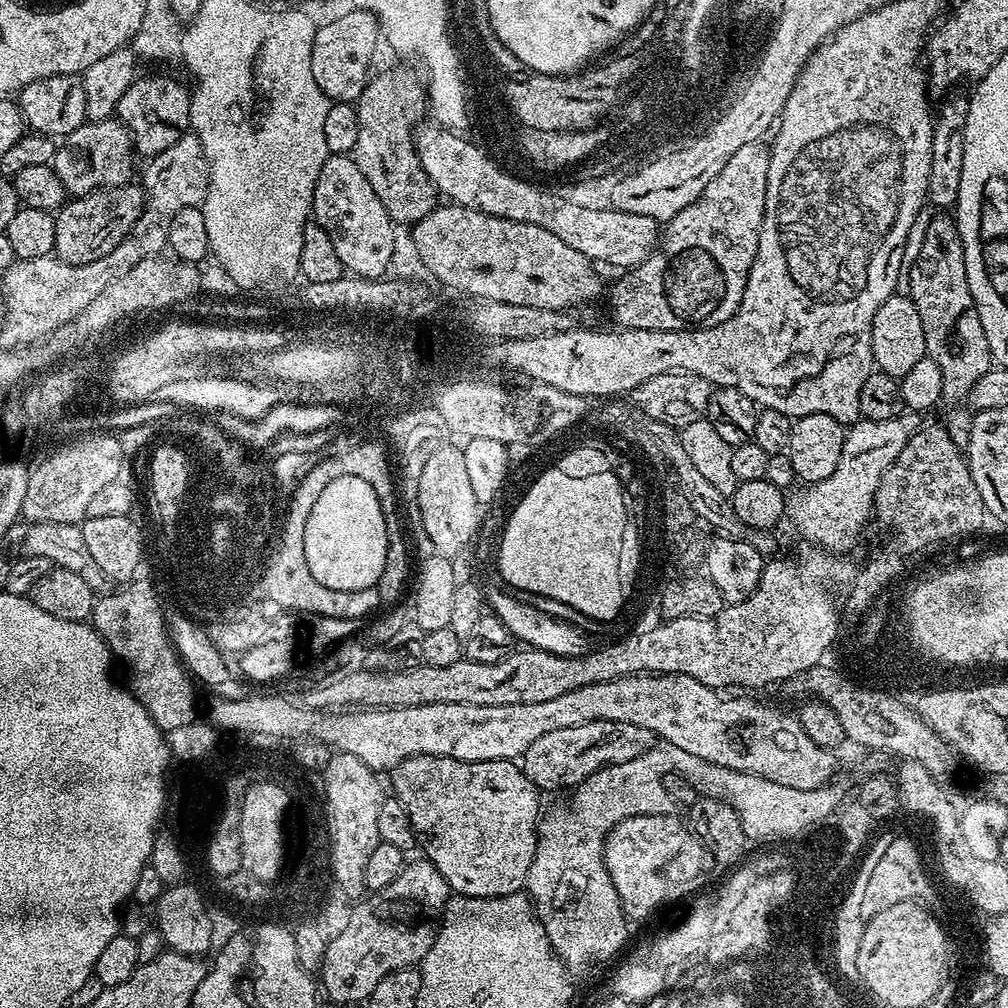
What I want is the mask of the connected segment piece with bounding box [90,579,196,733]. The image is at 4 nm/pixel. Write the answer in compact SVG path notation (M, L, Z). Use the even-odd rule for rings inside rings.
M137 579L125 583L117 592L100 596L92 607L90 623L103 638L117 661L124 663L128 671L127 687L136 697L150 718L165 733L183 724L193 723L196 704L192 701L194 680L186 671L180 656L170 646L168 628L165 624L165 605L160 605L160 596L147 584Z

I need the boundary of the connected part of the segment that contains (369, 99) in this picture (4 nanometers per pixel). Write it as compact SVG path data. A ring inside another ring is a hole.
M388 66L381 76L373 75L369 79L355 105L358 150L351 152L352 159L366 182L370 182L374 194L378 194L378 202L386 206L386 214L390 214L392 221L400 226L416 224L438 204L437 190L426 176L426 170L422 170L416 153L414 135L428 112L429 91L425 81Z

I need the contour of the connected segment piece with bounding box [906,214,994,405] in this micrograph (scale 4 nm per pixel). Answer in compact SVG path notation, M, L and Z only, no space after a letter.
M936 214L920 236L920 249L916 252L916 265L907 269L907 295L918 306L922 318L922 334L926 334L926 354L938 362L942 370L942 400L946 405L967 401L972 388L994 367L992 351L982 330L966 278L966 258L955 215Z

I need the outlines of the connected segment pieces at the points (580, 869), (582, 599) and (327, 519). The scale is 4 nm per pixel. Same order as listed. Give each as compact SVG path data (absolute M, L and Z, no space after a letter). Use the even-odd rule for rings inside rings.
M657 742L653 744L650 750L646 750L646 754L642 754L638 758L630 758L630 762L622 762L621 764L611 764L606 766L602 770L598 770L594 774L590 774L590 778L586 778L581 784L576 785L571 789L570 795L572 796L568 800L568 805L565 808L552 808L543 813L542 819L538 824L538 835L536 837L536 853L534 854L534 862L532 863L533 871L528 874L528 882L526 885L526 892L529 897L534 901L534 907L536 910L536 919L540 921L540 925L544 927L544 935L547 936L550 946L553 952L564 961L565 965L573 966L572 964L586 964L591 965L593 962L600 962L607 957L608 952L614 951L621 943L620 931L624 928L624 920L626 921L626 913L624 905L621 904L616 893L609 890L610 881L608 878L608 872L604 869L604 840L608 837L609 832L612 831L614 825L618 822L622 822L626 818L634 818L635 816L663 816L673 811L674 805L672 799L666 794L666 786L664 785L664 779L666 774L678 771L679 768L684 766L684 755L686 750L678 750L678 746L673 744L665 744L663 742Z
M544 476L536 489L528 495L528 500L517 504L520 512L515 518L510 516L507 520L512 523L510 530L504 530L498 545L500 551L500 576L499 579L510 586L518 587L520 590L530 590L536 595L545 595L546 598L554 598L559 602L566 602L567 605L578 608L582 614L590 617L600 618L604 614L611 614L615 611L616 604L622 602L622 557L626 552L626 527L624 523L624 508L622 504L626 501L625 490L616 489L618 478L612 476L590 476L588 478L569 478L568 476Z
M342 477L335 478L334 482L326 486L326 490L318 497L318 502L314 502L314 508L310 511L310 518L306 518L306 534L304 535L304 553L306 554L306 562L310 565L310 574L314 578L318 578L318 582L322 582L322 586L326 586L330 590L366 590L367 588L375 588L378 578L382 578L382 566L386 566L386 546L388 539L386 538L386 522L382 514L382 506L378 494L374 494L374 486L370 486L370 482L366 482L358 477Z

